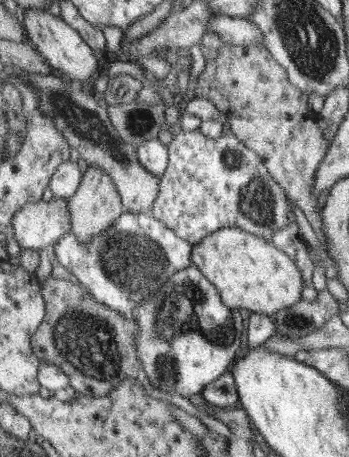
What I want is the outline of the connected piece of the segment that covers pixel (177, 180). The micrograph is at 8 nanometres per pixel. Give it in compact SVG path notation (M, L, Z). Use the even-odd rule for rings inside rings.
M197 128L181 130L175 135L174 142L169 146L167 172L161 176L161 192L150 212L194 245L219 229L232 226L271 240L277 231L296 223L296 213L286 197L287 191L274 179L266 163L262 162L258 153L249 150L236 134L230 132L212 139Z

